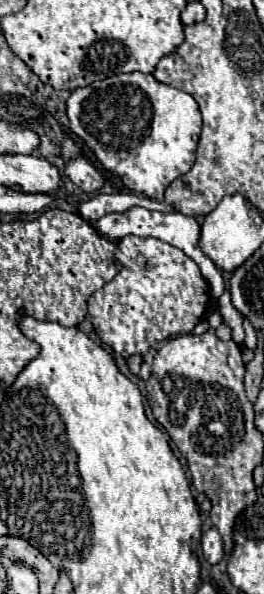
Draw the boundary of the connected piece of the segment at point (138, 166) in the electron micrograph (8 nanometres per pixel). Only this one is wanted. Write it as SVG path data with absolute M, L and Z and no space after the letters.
M118 74L100 82L92 82L84 88L76 88L66 100L66 110L70 118L70 130L96 154L104 168L120 176L130 190L142 192L148 198L162 202L168 184L186 174L196 160L196 146L202 130L202 116L196 100L182 90L158 82L152 74Z

